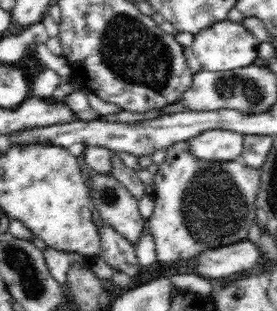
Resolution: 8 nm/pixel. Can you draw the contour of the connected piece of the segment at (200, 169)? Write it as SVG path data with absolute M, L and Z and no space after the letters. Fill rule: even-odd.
M178 141L170 146L167 159L158 165L157 173L153 176L153 198L156 203L153 214L147 219L149 234L154 241L158 262L170 264L178 260L192 260L206 252L219 247L228 246L254 236L257 220L256 204L259 190L261 169L244 166L244 191L240 184L234 182L232 174L226 170L217 170L216 162L208 162L192 156L188 151L187 141Z

